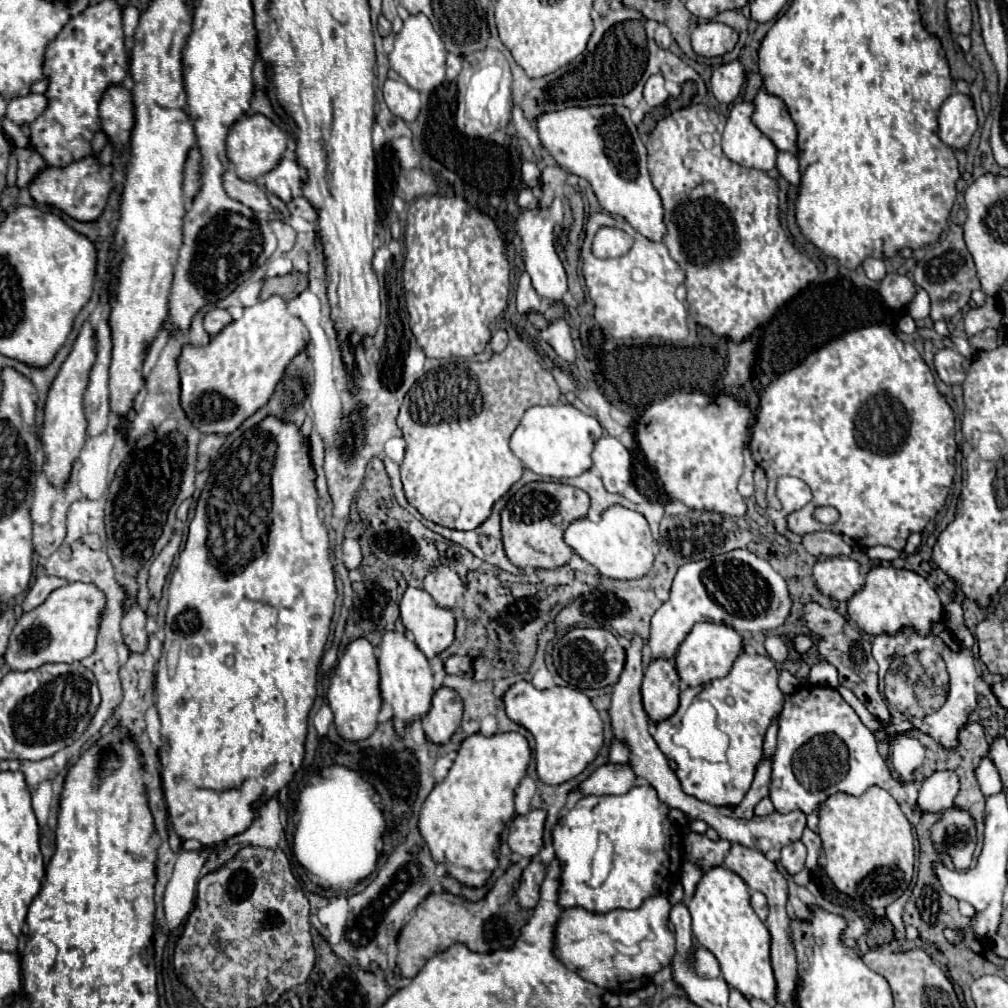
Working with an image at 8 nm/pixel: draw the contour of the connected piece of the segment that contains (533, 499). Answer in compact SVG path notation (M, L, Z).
M531 482L525 484L521 490L517 490L501 510L501 534L503 534L503 546L507 552L507 558L519 566L519 568L559 568L563 566L573 550L565 544L563 532L569 526L569 522L587 516L589 510L589 496L581 488L563 488L567 484L559 482Z

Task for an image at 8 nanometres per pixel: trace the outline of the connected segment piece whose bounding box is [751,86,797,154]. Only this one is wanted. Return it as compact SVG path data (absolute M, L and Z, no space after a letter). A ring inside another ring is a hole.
M763 86L753 98L753 124L777 146L781 152L797 154L797 130L779 96L769 94Z

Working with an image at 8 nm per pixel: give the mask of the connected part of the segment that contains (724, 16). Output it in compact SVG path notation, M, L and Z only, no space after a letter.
M727 10L727 12L721 12L719 16L715 16L713 20L715 22L723 22L723 24L735 28L739 32L739 36L741 36L741 42L747 38L747 20L745 20L745 16L741 12Z

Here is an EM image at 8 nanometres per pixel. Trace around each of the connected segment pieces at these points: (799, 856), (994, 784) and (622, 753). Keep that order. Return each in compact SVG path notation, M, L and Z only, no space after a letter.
M793 842L793 844L789 844L781 850L781 860L779 862L791 876L795 876L805 866L805 854L807 852L805 852L803 842Z
M985 756L977 768L977 780L979 780L979 786L981 786L981 792L983 796L993 796L995 792L1001 792L1003 786L1001 786L1001 778L993 766L993 762Z
M615 740L613 746L611 746L611 752L609 752L609 760L617 762L617 764L627 764L629 762L629 750L627 750L627 746L621 744L619 740Z

